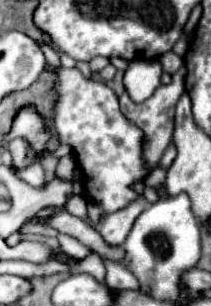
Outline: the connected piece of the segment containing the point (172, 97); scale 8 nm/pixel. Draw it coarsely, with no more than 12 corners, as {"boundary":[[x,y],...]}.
{"boundary":[[187,67],[143,103],[123,93],[121,109],[147,137],[143,159],[155,167],[171,143],[175,103]]}

